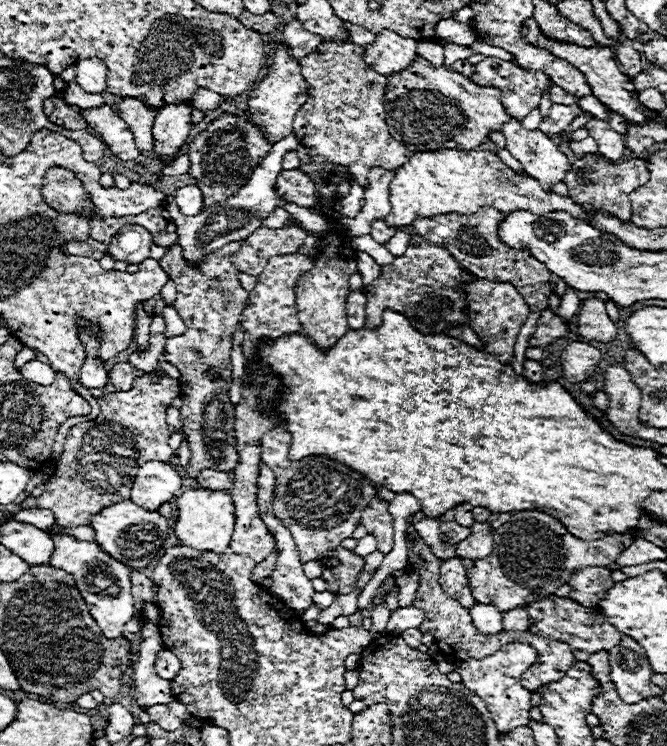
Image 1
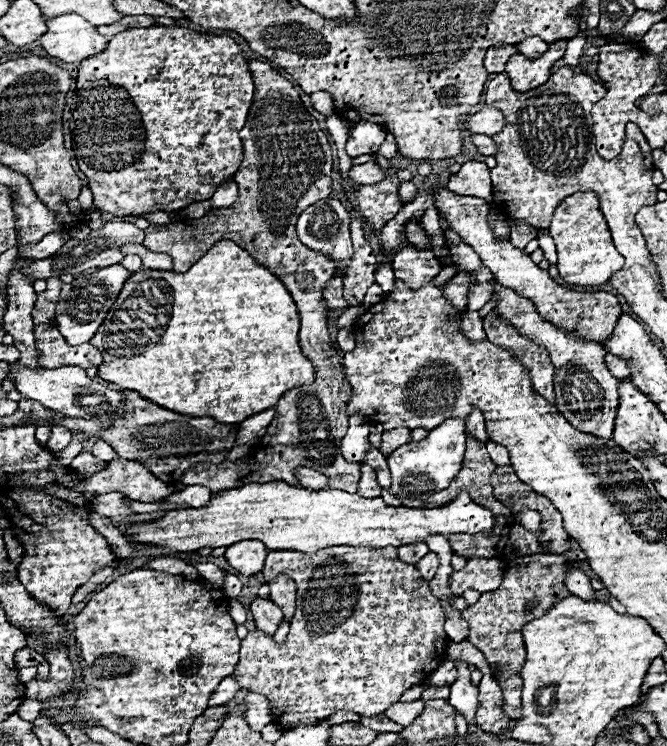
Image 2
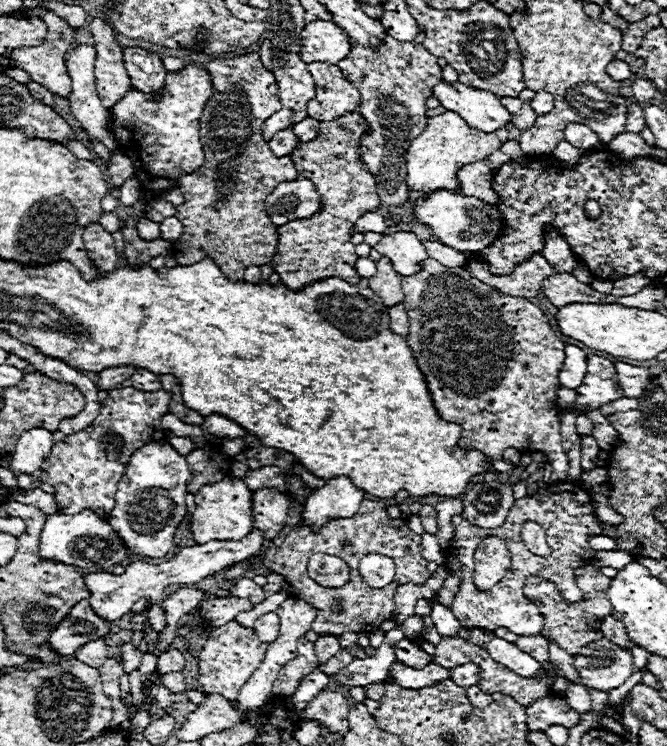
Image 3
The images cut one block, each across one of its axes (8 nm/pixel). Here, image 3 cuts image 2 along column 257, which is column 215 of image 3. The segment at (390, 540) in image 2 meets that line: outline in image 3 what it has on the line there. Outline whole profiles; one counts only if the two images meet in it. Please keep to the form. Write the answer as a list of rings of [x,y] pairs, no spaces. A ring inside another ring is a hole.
[[[224,478],[216,484],[206,484],[196,494],[196,512],[192,514],[192,536],[196,544],[210,540],[242,540],[254,528],[252,490],[238,478]]]

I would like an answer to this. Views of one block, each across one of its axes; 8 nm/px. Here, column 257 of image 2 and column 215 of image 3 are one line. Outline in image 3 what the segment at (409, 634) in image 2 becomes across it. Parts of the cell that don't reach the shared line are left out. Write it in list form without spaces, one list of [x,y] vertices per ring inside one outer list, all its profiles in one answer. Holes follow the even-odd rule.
[[[228,622],[224,628],[218,628],[212,632],[212,636],[206,640],[204,648],[198,656],[198,680],[206,694],[222,694],[228,700],[236,700],[240,688],[246,684],[246,680],[252,676],[252,672],[260,666],[266,654],[266,642],[260,642],[252,628],[244,628],[238,622]]]

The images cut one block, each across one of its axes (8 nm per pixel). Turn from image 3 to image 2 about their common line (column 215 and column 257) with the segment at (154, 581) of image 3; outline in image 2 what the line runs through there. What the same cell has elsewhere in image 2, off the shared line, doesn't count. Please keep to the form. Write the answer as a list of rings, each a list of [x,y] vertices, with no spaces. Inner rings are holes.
[[[242,540],[242,542],[228,546],[224,558],[240,574],[254,576],[254,574],[262,572],[266,554],[268,554],[266,546],[260,540]]]

